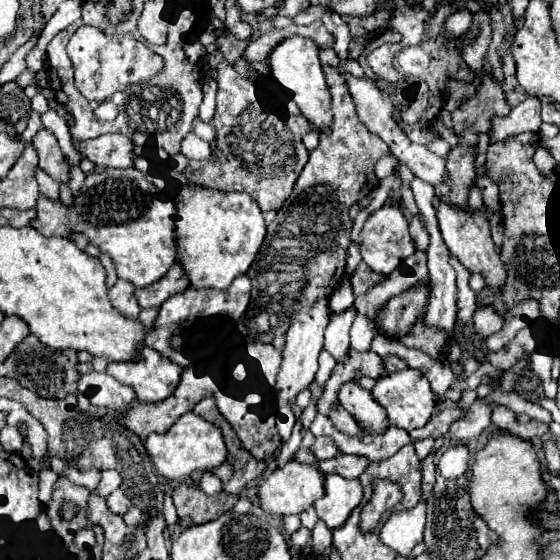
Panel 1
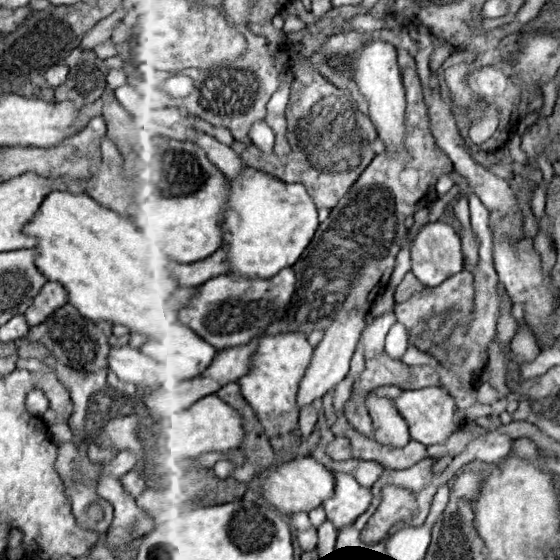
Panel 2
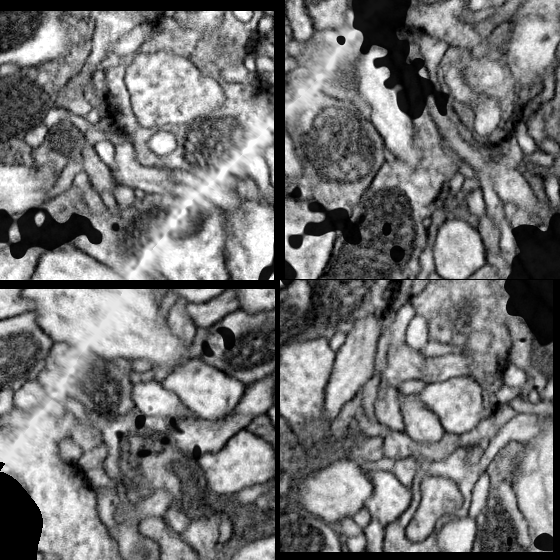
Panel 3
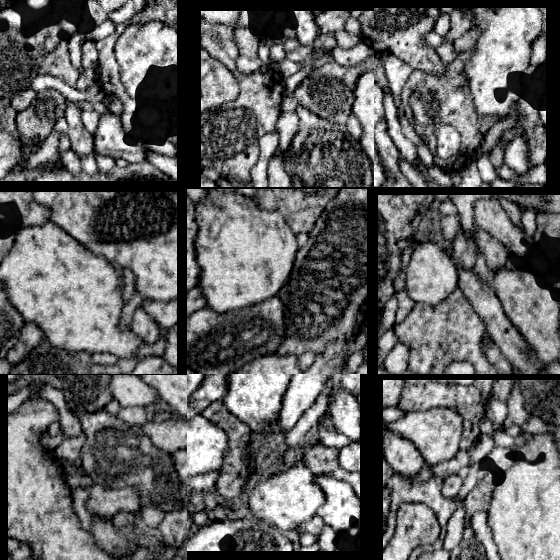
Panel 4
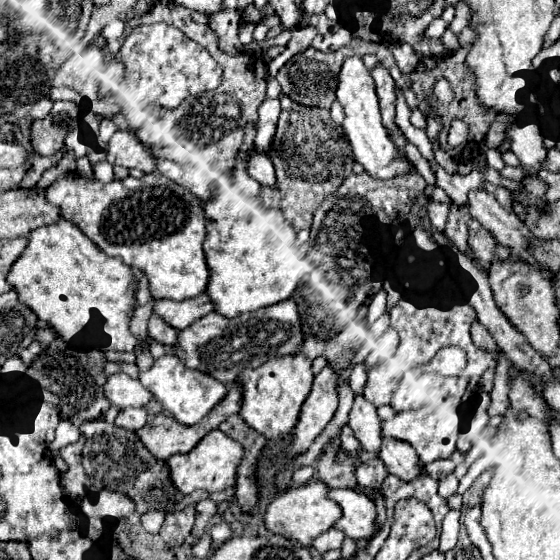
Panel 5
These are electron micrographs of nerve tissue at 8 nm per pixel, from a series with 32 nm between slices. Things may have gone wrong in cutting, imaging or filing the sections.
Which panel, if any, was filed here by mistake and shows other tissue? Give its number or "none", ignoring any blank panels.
none

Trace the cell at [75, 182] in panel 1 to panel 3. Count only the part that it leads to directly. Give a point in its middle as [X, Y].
[125, 195]

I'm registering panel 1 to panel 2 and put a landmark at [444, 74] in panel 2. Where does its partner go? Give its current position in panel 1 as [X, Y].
[367, 61]

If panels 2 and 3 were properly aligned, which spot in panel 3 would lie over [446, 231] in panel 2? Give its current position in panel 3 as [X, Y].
[464, 227]

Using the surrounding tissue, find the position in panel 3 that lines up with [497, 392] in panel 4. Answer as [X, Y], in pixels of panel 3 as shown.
[513, 359]

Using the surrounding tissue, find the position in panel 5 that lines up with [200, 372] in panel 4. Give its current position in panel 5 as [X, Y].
[212, 375]

